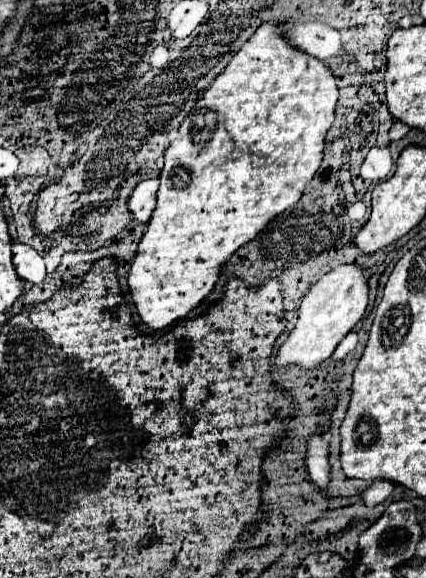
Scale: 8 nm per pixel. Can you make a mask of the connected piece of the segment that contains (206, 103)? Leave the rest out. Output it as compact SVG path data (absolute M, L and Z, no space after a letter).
M278 23L260 25L230 59L224 73L212 81L180 125L178 139L166 149L158 203L128 271L132 301L150 333L162 331L198 307L212 293L230 257L276 215L300 201L322 163L324 139L334 121L336 101L338 87L332 71L316 57L290 47Z

